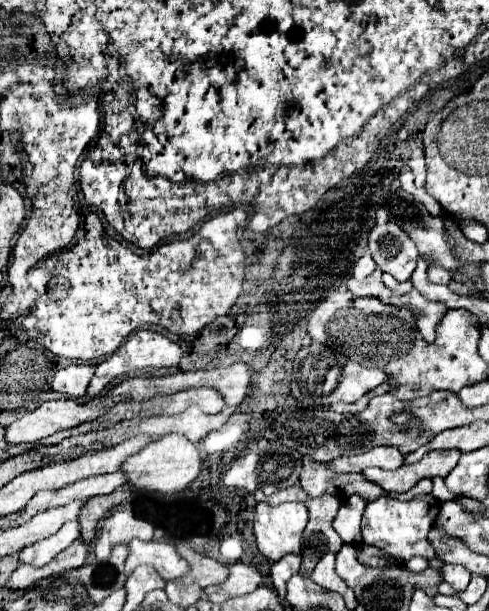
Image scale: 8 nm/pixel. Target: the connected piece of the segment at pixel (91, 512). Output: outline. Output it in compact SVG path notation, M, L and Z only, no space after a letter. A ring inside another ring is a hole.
M125 484L117 490L113 490L113 494L105 494L105 496L97 496L97 498L91 498L83 510L81 510L81 516L79 516L79 522L81 522L81 538L89 544L95 534L97 534L97 522L111 510L115 508L117 504L125 502L129 496L133 494L133 486L131 484Z

